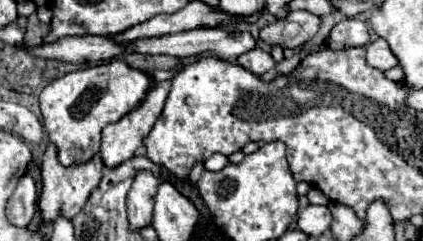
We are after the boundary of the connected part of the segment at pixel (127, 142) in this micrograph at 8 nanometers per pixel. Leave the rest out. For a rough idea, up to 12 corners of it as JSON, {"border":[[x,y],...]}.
{"border":[[171,81],[103,129],[105,167],[129,161],[163,111]]}

